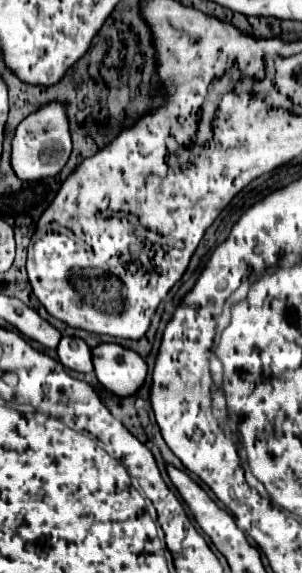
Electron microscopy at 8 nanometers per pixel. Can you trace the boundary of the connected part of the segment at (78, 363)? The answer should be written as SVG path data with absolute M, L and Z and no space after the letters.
M62 336L62 340L60 340L56 352L58 352L58 360L60 360L68 370L82 372L82 374L88 374L88 372L94 370L90 348L88 348L88 344L86 344L82 338Z

